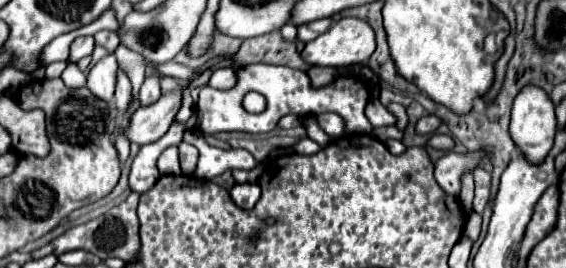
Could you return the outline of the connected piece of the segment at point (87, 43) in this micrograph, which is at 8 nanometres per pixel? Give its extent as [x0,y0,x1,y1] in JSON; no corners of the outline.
[69,37,95,61]

